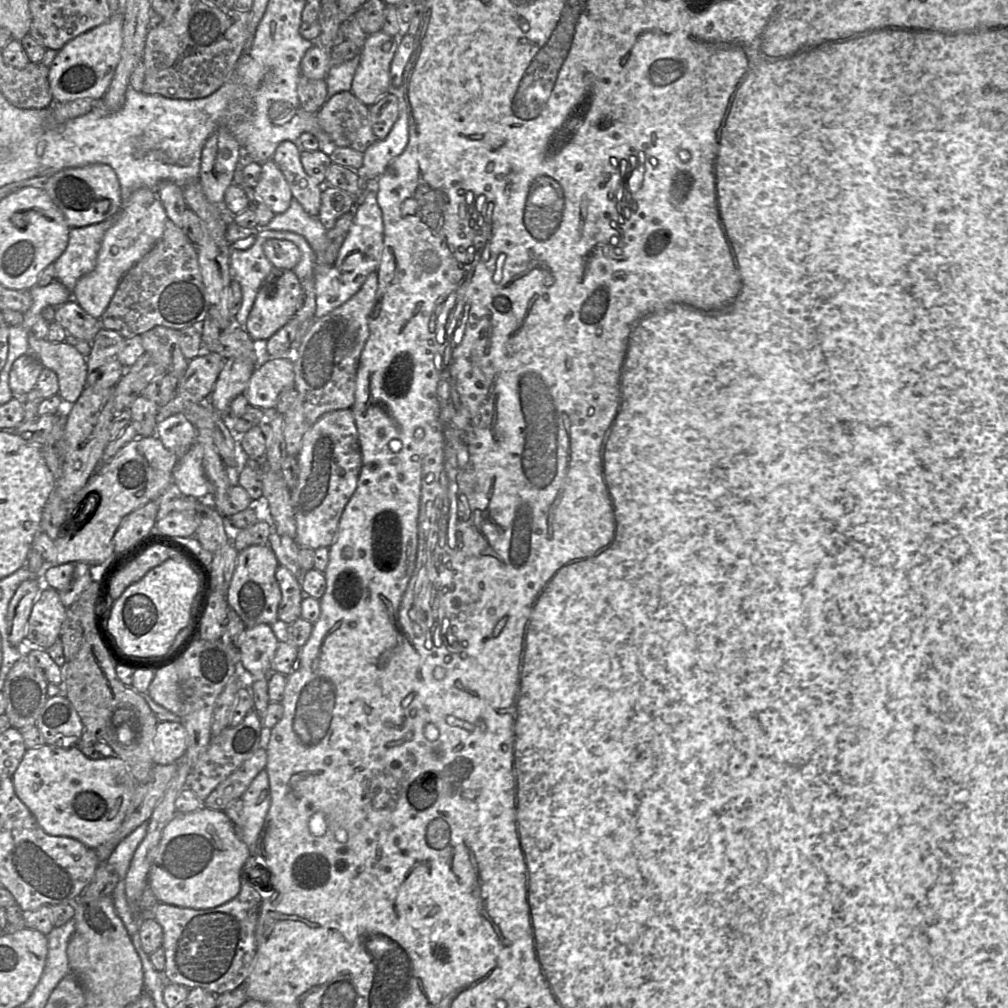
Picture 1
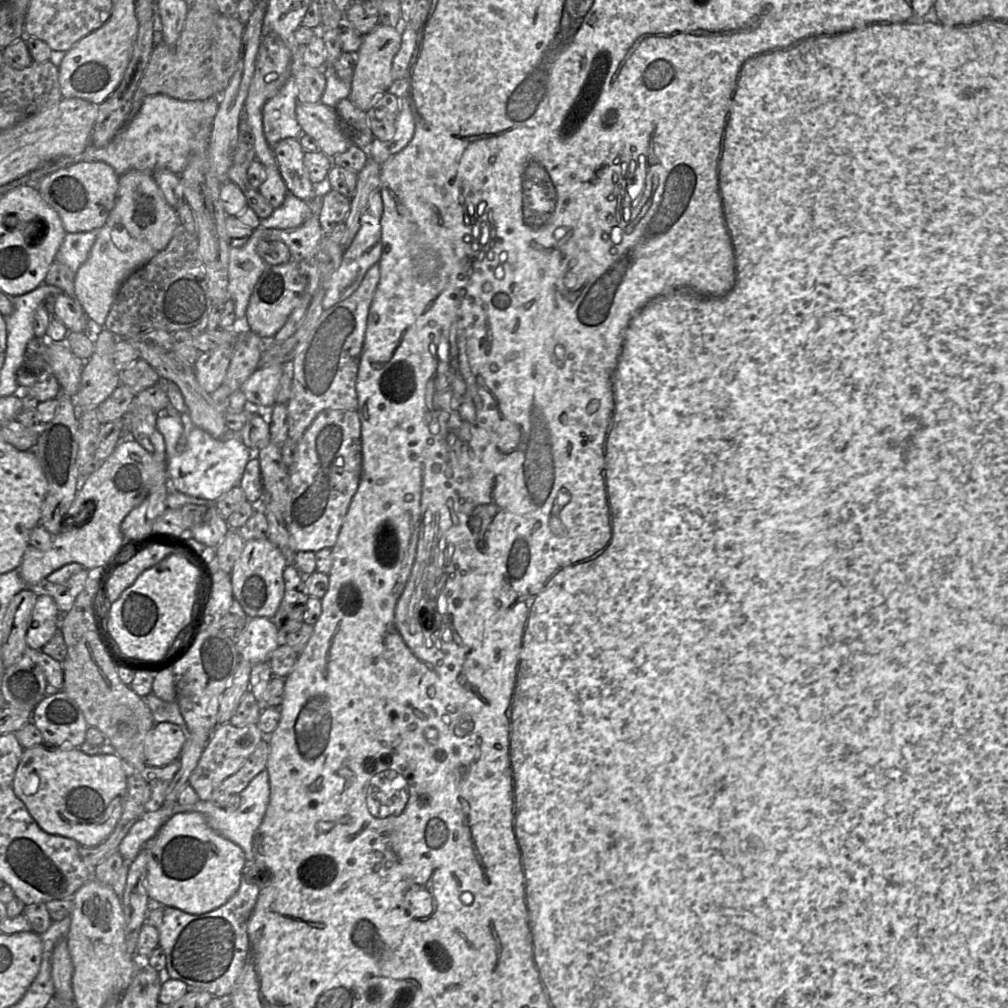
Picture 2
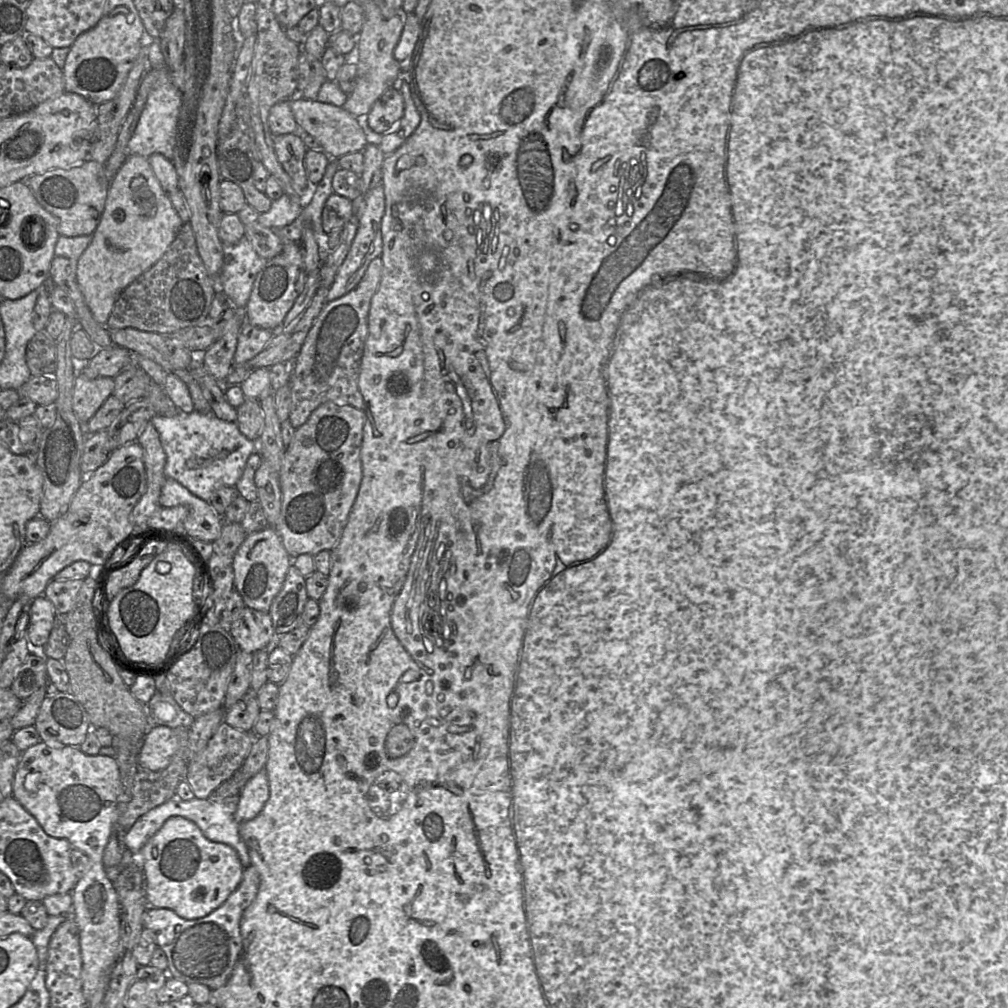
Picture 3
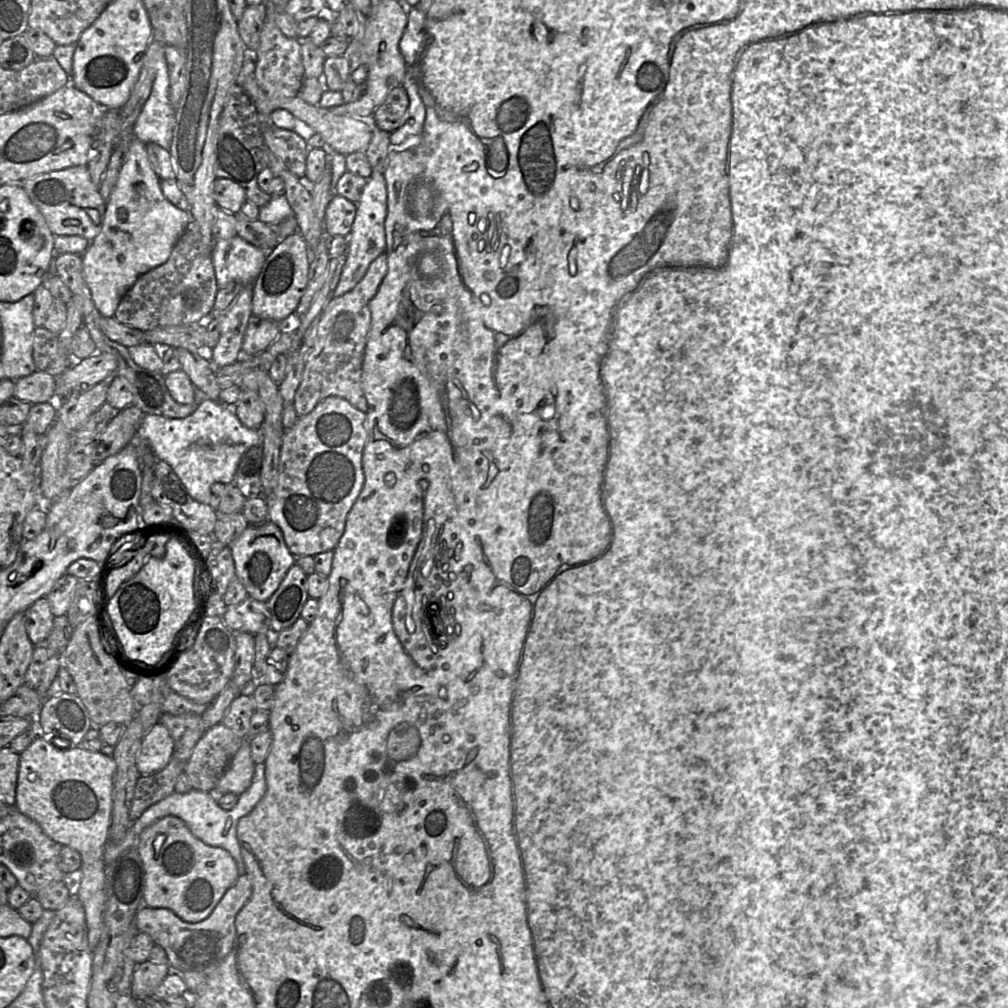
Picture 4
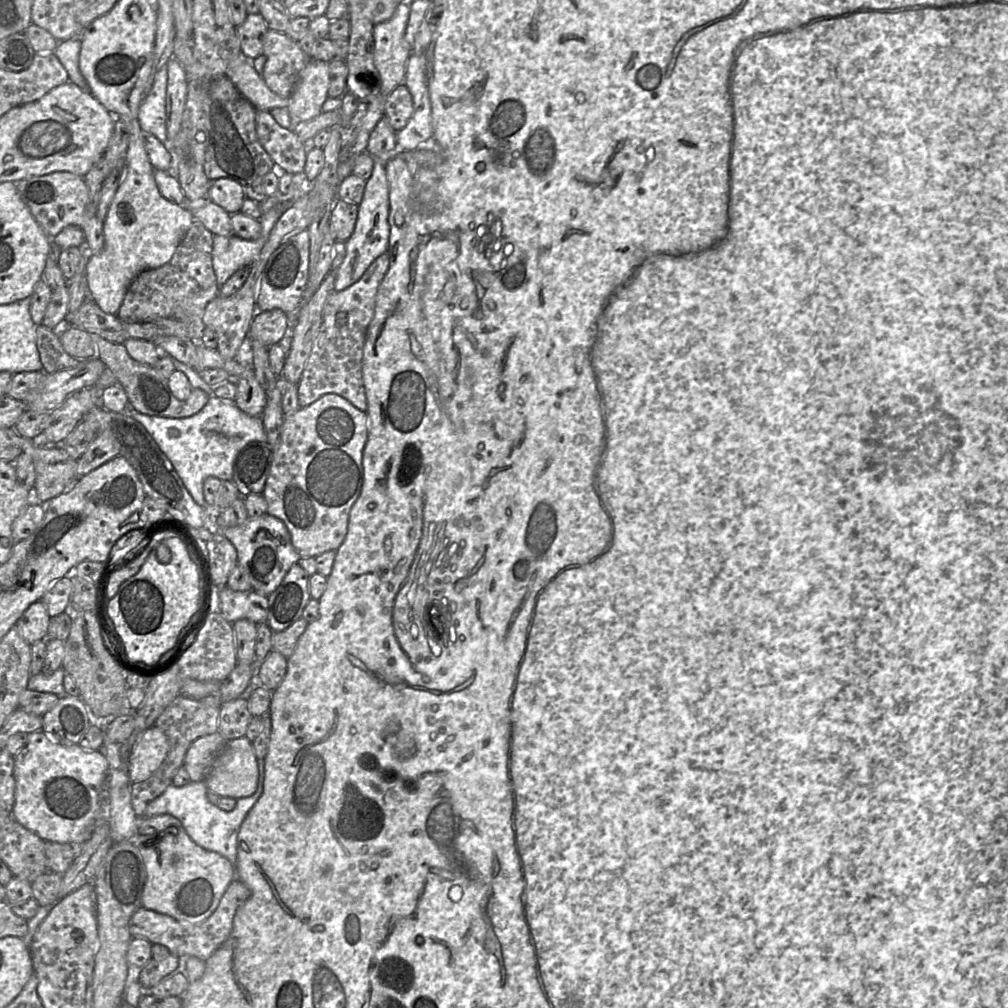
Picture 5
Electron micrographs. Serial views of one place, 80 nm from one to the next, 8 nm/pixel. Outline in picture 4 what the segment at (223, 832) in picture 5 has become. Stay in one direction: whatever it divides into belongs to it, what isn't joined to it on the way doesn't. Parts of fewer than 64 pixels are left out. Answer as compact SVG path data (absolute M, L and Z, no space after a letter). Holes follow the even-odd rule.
M265 762L255 764L251 785L246 791L239 795L238 802L230 810L221 808L208 792L195 789L191 789L188 793L183 794L173 792L144 811L144 813L132 823L132 831L136 835L139 835L145 828L163 817L169 815L177 816L186 823L192 834L205 844L227 850L237 863L239 875L242 875L245 873L245 864L237 839L237 825L238 821L243 816L248 815L266 793L265 768Z

